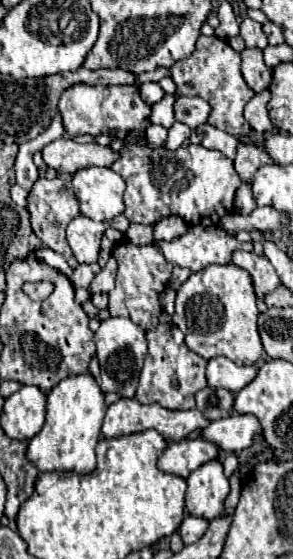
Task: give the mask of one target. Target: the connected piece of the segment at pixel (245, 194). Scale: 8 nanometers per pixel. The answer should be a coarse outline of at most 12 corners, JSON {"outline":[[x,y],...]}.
{"outline":[[242,183],[236,191],[236,213],[248,215],[256,209],[252,189]]}

